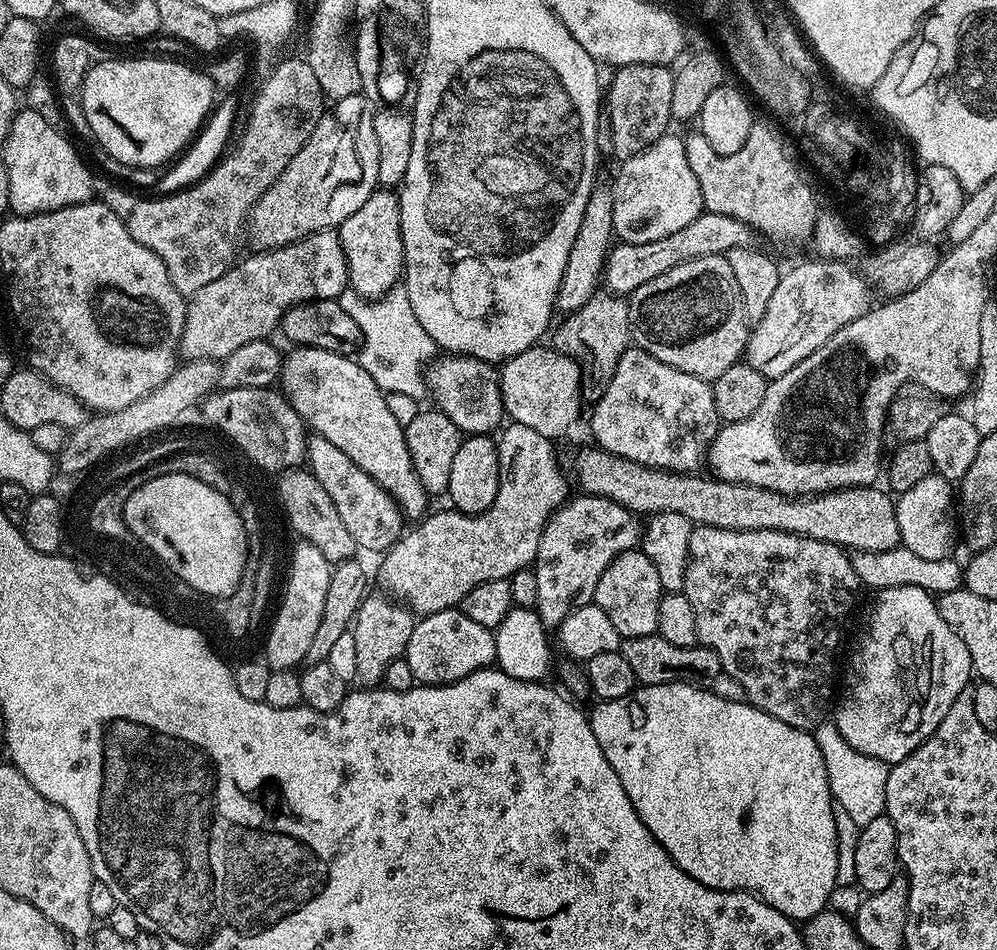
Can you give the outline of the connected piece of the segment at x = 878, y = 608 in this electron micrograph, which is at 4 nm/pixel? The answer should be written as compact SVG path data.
M890 586L879 589L875 596L876 601L873 602L872 609L868 612L868 621L865 622L864 633L860 636L860 645L857 646L856 653L852 656L848 685L845 686L841 696L839 693L834 704L834 722L838 726L838 734L842 734L842 738L846 738L850 746L854 746L854 750L862 754L870 754L870 758L878 758L883 764L891 766L903 762L919 744L926 742L926 738L930 738L930 734L934 734L934 730L938 730L938 722L942 722L942 718L946 718L946 710L954 706L954 698L958 698L958 694L962 694L969 687L968 679L973 679L974 669L970 650L966 650L966 642L962 642L962 638L958 638L958 634L954 634L954 630L946 626L940 613L940 605L934 599L933 593L922 590L918 586Z

